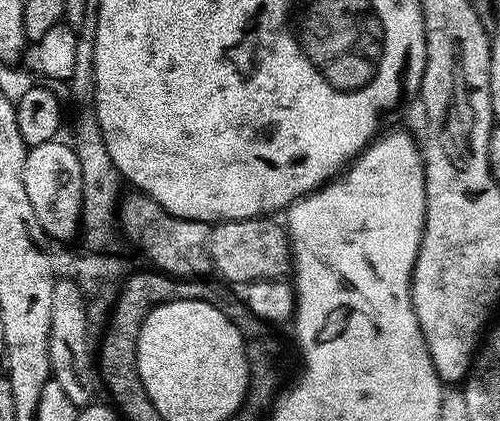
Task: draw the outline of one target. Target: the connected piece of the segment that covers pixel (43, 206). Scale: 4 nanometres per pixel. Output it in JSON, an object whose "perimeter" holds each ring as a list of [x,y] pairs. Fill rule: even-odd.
{"perimeter":[[[55,139],[27,148],[24,191],[28,191],[28,203],[32,203],[32,211],[36,211],[36,219],[40,219],[47,237],[58,243],[66,243],[62,241],[77,238],[80,233],[82,183],[80,161],[69,144],[61,145],[60,142]]]}

